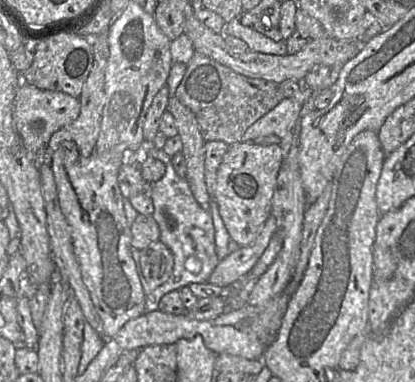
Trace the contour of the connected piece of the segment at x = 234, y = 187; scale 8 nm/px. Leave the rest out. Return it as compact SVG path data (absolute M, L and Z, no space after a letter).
M243 141L230 145L223 156L217 172L214 200L218 205L220 216L231 239L239 247L245 247L253 243L264 223L272 214L272 199L283 160L284 151L280 144L260 145Z

